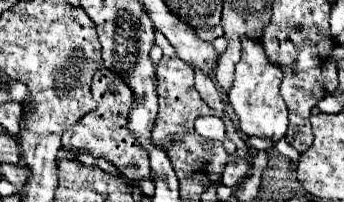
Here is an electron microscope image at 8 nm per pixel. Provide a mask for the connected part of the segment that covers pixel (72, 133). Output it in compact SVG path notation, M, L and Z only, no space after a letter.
M100 69L94 73L92 79L92 97L98 103L98 107L92 113L86 113L76 125L68 127L62 133L62 149L72 155L90 153L92 157L104 157L112 161L124 177L132 181L148 179L150 177L148 153L140 147L136 137L132 137L132 133L126 129L126 117L132 105L132 91L128 89L128 85L108 69Z

